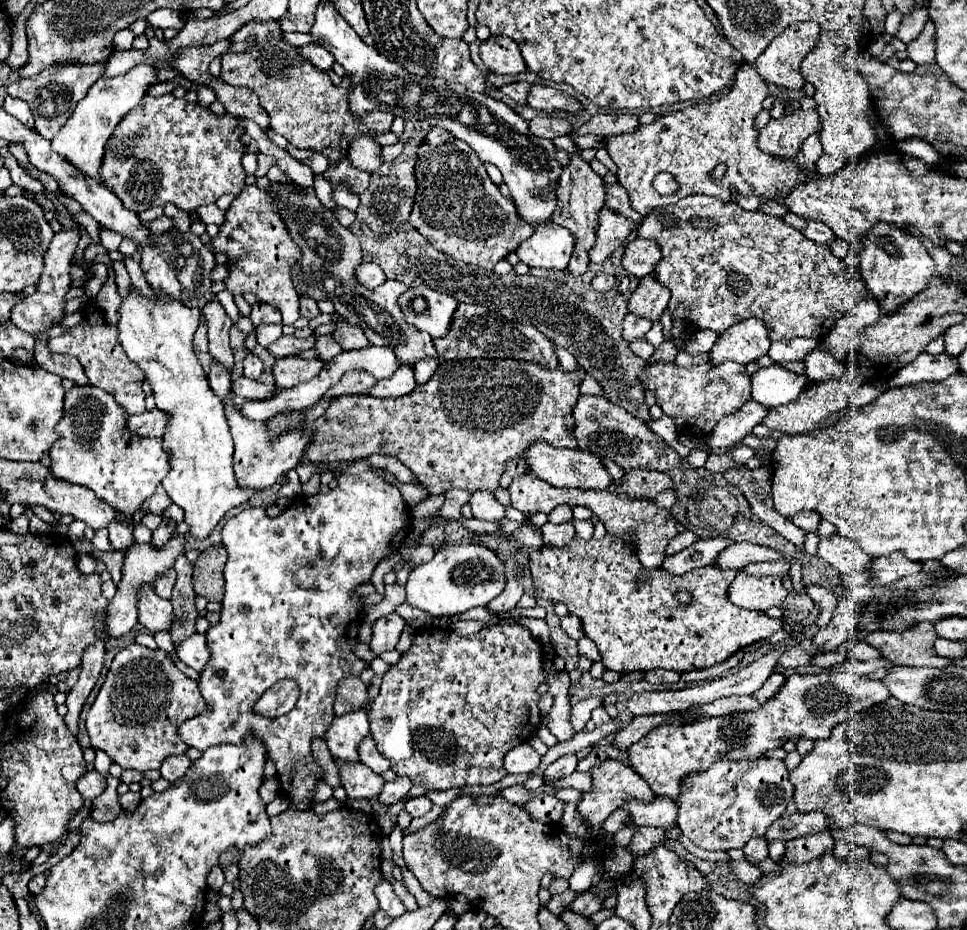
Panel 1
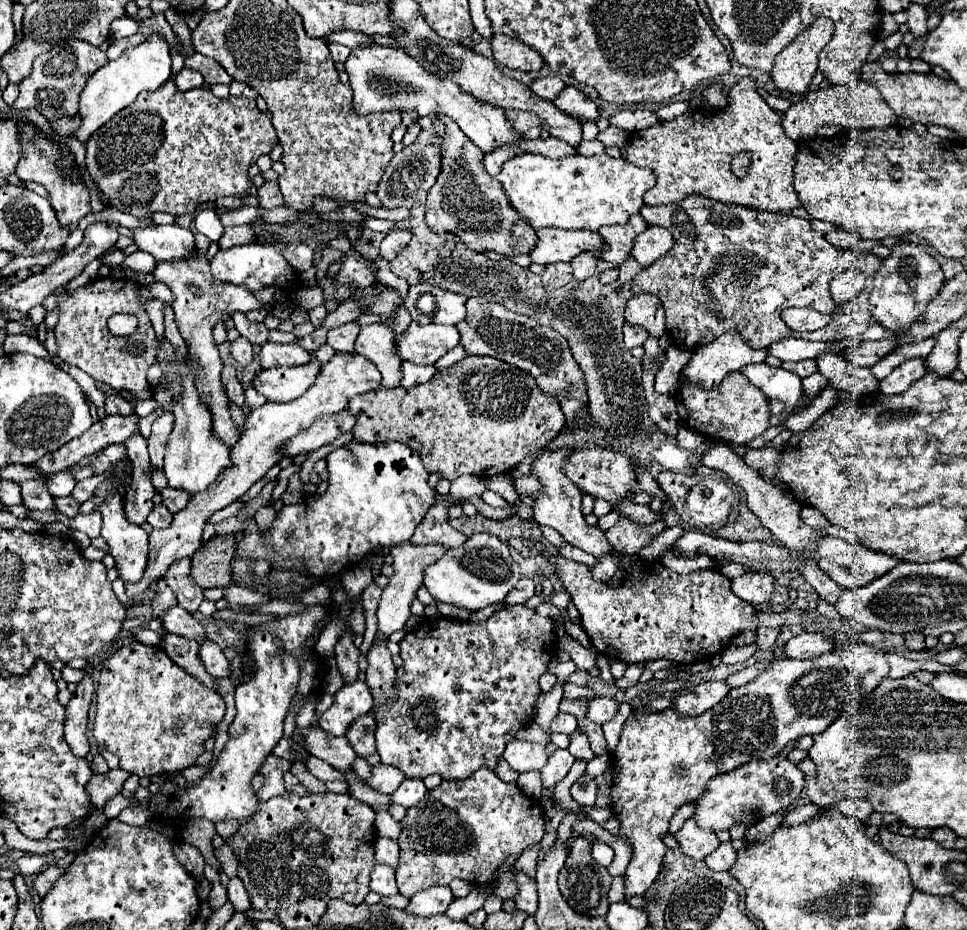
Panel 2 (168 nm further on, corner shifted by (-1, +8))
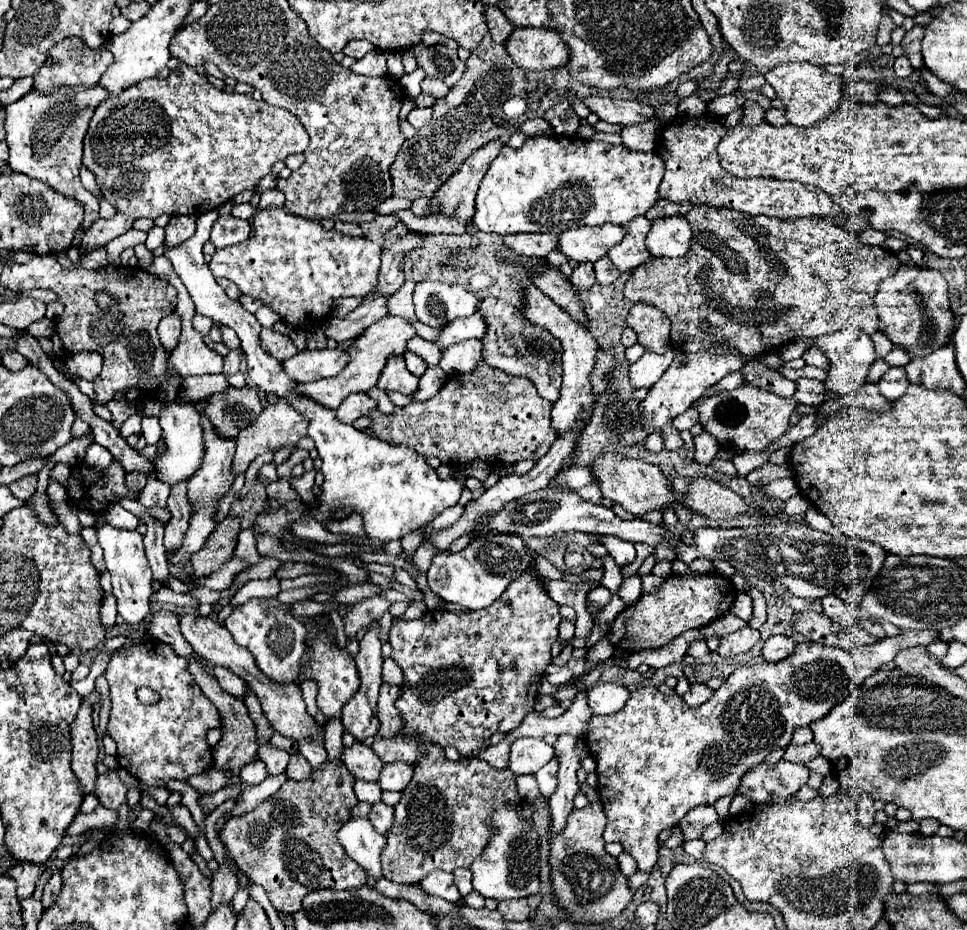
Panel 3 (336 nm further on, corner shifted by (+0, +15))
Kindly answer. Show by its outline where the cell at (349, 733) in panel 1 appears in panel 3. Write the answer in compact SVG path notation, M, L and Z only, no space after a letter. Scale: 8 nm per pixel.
M320 624L318 638L316 640L308 638L308 652L302 658L300 680L306 680L306 678L312 678L318 682L318 708L322 710L326 720L340 718L344 704L348 704L348 700L356 694L356 688L360 688L360 676L354 666L354 658L346 650L340 650L338 646L332 648L328 644L328 634L322 624Z

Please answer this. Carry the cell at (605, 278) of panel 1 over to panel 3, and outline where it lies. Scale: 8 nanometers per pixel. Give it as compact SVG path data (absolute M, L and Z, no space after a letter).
M606 256L594 262L594 272L596 272L596 280L600 284L612 284L618 278L618 274L620 274L620 270Z

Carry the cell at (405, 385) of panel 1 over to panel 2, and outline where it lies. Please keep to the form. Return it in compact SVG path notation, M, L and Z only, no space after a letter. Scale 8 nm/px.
M403 361L403 381L401 381L401 387L415 387L415 385L421 385L421 383L427 383L433 379L435 375L435 367L433 365L417 365L417 363L411 363L411 361Z

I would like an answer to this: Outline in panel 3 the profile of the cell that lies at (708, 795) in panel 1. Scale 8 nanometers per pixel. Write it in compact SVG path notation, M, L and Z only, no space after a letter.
M780 760L776 764L758 764L740 780L738 794L748 796L754 804L782 802L794 796L806 782L810 770L804 764Z

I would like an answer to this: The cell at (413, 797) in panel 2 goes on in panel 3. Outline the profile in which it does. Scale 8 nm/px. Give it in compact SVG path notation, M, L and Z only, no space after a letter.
M402 762L386 764L384 770L382 770L382 774L380 774L378 784L380 784L382 790L404 792L404 788L412 780L412 772L414 772L414 766L410 766L410 764L402 764Z

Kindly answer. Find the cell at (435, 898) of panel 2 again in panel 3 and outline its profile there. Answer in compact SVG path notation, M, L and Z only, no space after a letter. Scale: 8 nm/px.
M434 870L430 872L424 880L422 880L422 890L426 894L434 894L434 896L440 896L448 902L458 902L462 896L458 892L458 888L454 886L454 880L452 880L452 874L448 872L442 872L442 870Z

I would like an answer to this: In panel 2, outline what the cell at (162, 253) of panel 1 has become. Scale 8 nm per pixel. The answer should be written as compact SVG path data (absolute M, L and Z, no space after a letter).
M197 253L197 259L189 259L189 263L157 263L153 275L157 281L165 283L175 293L175 303L173 303L175 323L179 327L181 337L187 343L189 363L199 365L199 369L195 373L195 387L201 393L201 403L205 407L209 407L209 411L211 411L213 435L219 441L223 441L229 449L233 449L233 445L239 441L239 431L231 419L229 401L223 391L223 383L221 383L223 363L221 363L221 357L219 357L219 351L217 351L211 331L213 331L215 323L227 313L235 313L235 311L247 313L251 309L265 309L271 313L273 303L259 301L257 297L253 297L253 293L249 293L243 287L233 287L231 283L217 283L209 271L209 263L203 253Z

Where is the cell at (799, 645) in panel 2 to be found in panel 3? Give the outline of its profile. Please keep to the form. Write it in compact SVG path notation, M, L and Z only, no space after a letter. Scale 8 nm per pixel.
M782 634L770 636L762 646L762 656L768 662L778 662L778 660L788 658L796 646L798 646L798 642L790 636L782 636Z

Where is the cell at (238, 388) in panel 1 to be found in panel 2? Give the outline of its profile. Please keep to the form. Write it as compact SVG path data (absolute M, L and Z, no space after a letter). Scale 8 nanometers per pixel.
M317 359L297 367L273 367L261 371L253 379L253 385L269 401L293 401L315 383L319 371L321 363Z

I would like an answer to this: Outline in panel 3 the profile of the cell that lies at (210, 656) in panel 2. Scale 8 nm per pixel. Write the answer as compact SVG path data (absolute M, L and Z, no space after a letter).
M216 666L214 668L214 675L218 682L220 682L220 686L222 686L226 692L244 698L244 688L246 688L246 684L244 684L244 680L240 680L231 670L222 666Z

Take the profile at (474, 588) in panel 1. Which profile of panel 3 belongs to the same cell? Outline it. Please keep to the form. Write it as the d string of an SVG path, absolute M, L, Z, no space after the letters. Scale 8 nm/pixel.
M492 534L492 536L474 536L472 542L460 552L442 552L432 558L432 566L426 572L430 588L446 602L462 604L470 610L488 608L500 594L516 580L530 560L524 552L524 542L514 534Z

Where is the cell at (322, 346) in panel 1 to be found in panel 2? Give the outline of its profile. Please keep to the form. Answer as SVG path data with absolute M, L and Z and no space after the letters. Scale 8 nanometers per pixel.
M345 323L345 325L341 325L341 327L335 327L335 329L331 329L329 331L329 335L327 335L327 343L335 349L335 351L349 351L349 353L353 353L355 351L355 339L357 339L357 335L359 335L359 331L361 331L361 325L359 323Z

